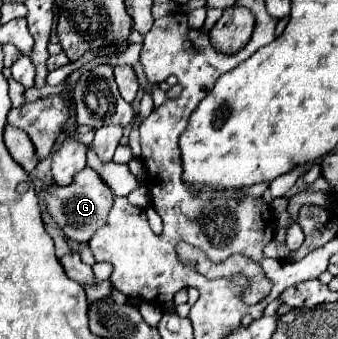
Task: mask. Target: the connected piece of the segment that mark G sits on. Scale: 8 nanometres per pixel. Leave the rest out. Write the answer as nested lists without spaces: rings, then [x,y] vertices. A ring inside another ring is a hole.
[[[83,168],[75,174],[73,182],[69,186],[57,186],[51,184],[45,194],[45,206],[51,218],[59,224],[59,228],[65,232],[65,236],[73,242],[85,244],[91,240],[95,230],[107,222],[107,212],[111,210],[115,196],[109,190],[109,186],[99,178],[99,174],[91,168]]]

